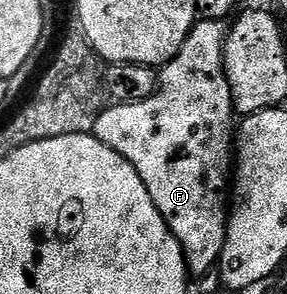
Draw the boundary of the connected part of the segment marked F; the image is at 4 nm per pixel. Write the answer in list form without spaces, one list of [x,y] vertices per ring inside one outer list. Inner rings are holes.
[[[199,20],[189,32],[185,44],[159,70],[159,88],[153,96],[133,104],[108,105],[97,116],[93,137],[113,148],[141,176],[157,212],[177,236],[192,275],[207,274],[219,265],[227,235],[229,183],[233,178],[233,135],[237,130],[237,111],[231,99],[225,72],[223,49],[227,43],[228,23],[223,20]]]

